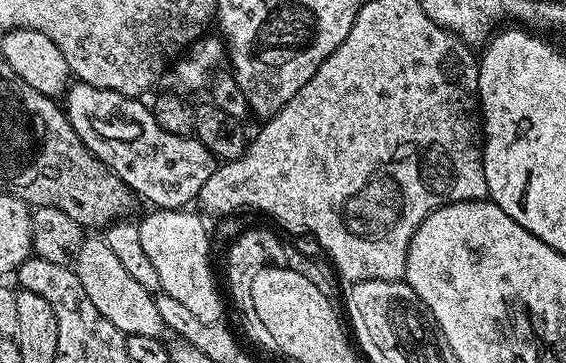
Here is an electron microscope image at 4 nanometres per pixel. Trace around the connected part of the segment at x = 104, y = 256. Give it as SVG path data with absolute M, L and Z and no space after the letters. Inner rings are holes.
M91 234L84 239L79 253L75 255L73 265L77 278L85 294L89 294L89 302L101 310L117 330L121 330L124 336L133 334L145 334L152 338L163 338L168 335L169 329L161 314L157 311L155 296L145 286L140 286L121 266L121 261L109 250L107 243L98 235Z

